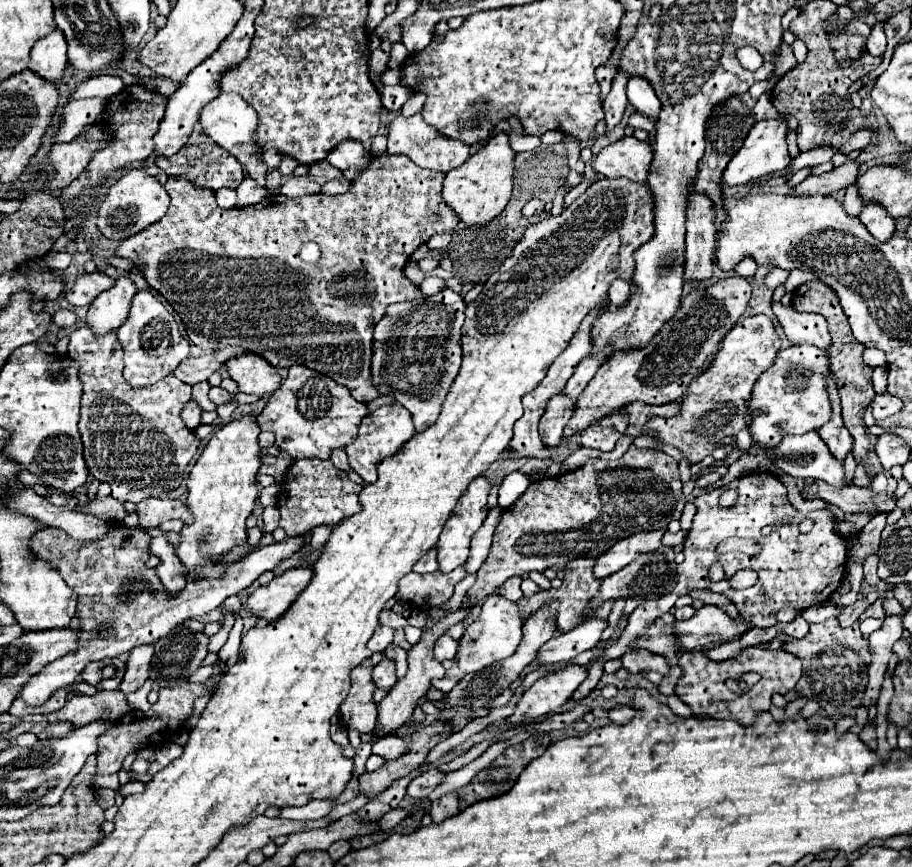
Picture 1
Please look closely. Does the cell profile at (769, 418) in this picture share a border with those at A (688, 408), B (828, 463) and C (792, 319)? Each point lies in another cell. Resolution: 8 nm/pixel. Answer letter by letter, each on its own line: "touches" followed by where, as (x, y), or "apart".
A: touches (758, 380)
B: touches (791, 434)
C: touches (812, 345)

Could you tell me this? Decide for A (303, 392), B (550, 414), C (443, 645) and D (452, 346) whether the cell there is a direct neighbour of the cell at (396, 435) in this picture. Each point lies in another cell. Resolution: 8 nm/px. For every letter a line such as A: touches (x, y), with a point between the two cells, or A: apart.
A: touches (357, 431)
B: apart
C: apart
D: touches (409, 412)

